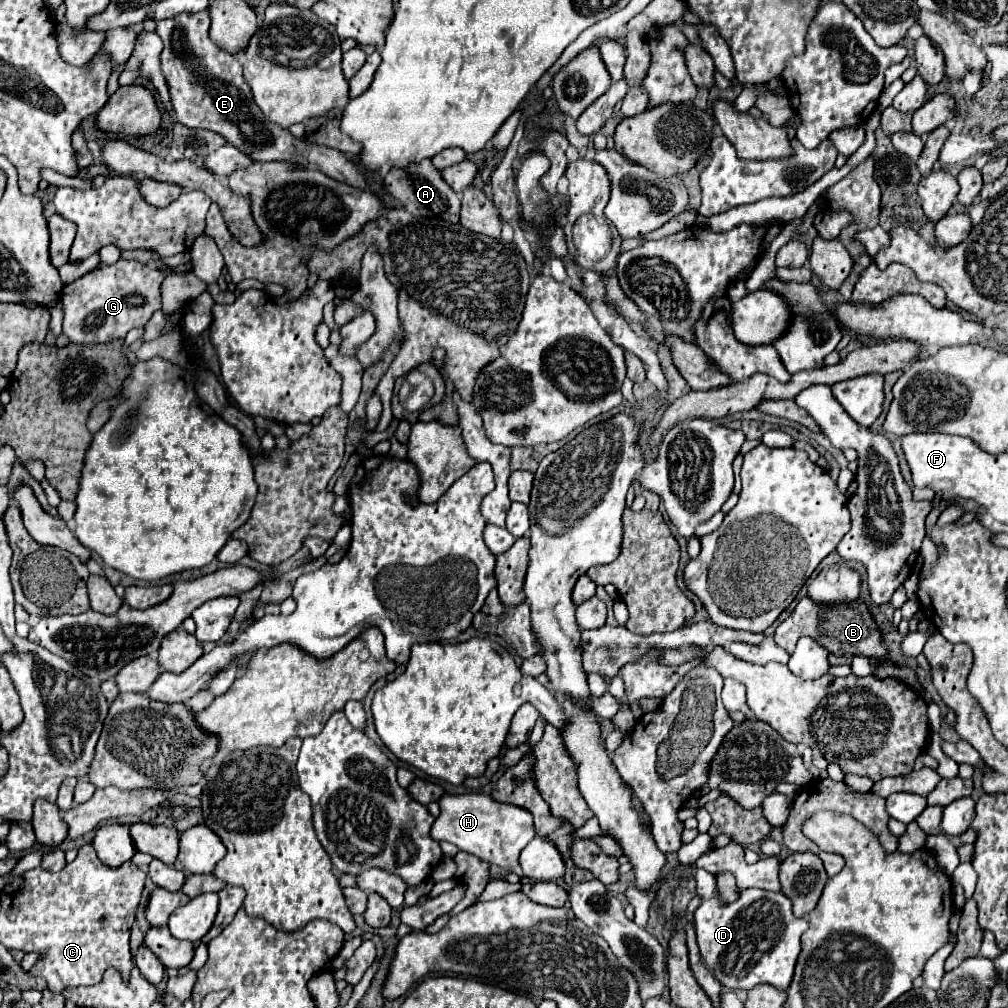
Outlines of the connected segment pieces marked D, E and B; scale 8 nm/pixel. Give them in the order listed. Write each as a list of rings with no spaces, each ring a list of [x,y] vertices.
[[[696,869],[694,881],[696,893],[702,897],[702,905],[694,913],[700,953],[722,987],[748,991],[760,983],[768,983],[786,991],[800,955],[800,935],[808,929],[804,917],[794,917],[790,899],[782,893],[746,889],[740,891],[736,903],[722,905],[718,901],[716,877],[712,873]]]
[[[180,13],[172,19],[158,23],[156,31],[164,41],[164,51],[160,55],[162,73],[172,93],[172,105],[176,117],[182,125],[190,129],[208,129],[222,135],[230,145],[244,151],[254,161],[286,161],[292,157],[306,159],[316,165],[324,175],[350,183],[356,189],[368,189],[364,175],[358,165],[344,153],[320,145],[312,145],[304,139],[296,139],[288,129],[270,123],[260,107],[256,107],[250,87],[242,77],[242,65],[234,55],[216,47],[210,35],[210,15],[200,13]]]
[[[804,597],[791,615],[776,628],[774,640],[778,646],[792,655],[800,637],[812,637],[824,649],[828,649],[828,653],[832,653],[832,655],[864,655],[870,659],[880,659],[880,667],[876,667],[876,671],[872,673],[876,679],[896,677],[900,681],[908,683],[914,691],[922,691],[916,671],[906,665],[898,665],[890,659],[888,647],[882,639],[882,631],[880,631],[878,623],[874,621],[872,613],[868,611],[868,603],[864,603],[860,599],[850,601],[850,603],[826,605],[826,603],[814,603],[810,597]]]

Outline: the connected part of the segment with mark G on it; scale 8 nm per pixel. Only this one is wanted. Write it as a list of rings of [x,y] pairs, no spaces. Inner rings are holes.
[[[120,259],[114,265],[100,263],[96,269],[64,285],[62,305],[64,305],[64,335],[72,343],[108,343],[134,327],[144,327],[152,313],[162,307],[160,303],[160,283],[164,275],[160,269],[148,265]]]

